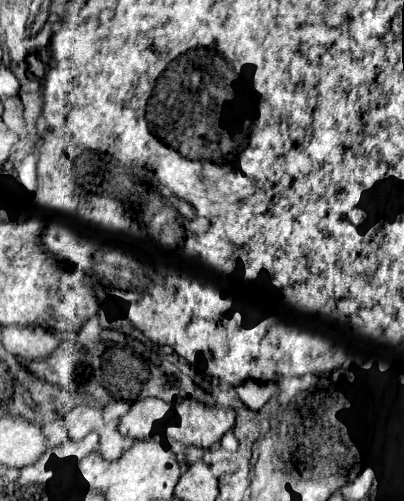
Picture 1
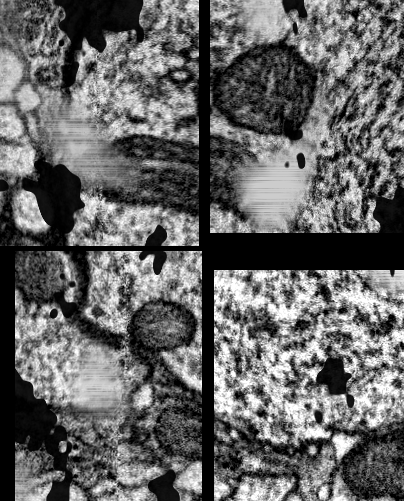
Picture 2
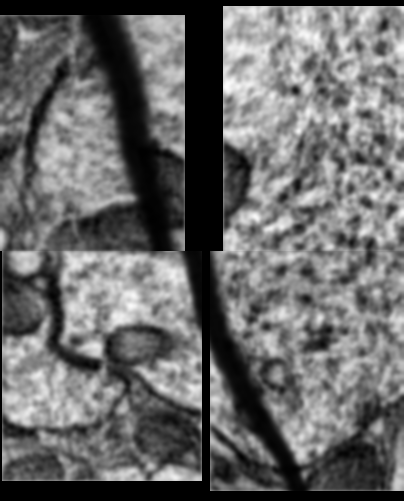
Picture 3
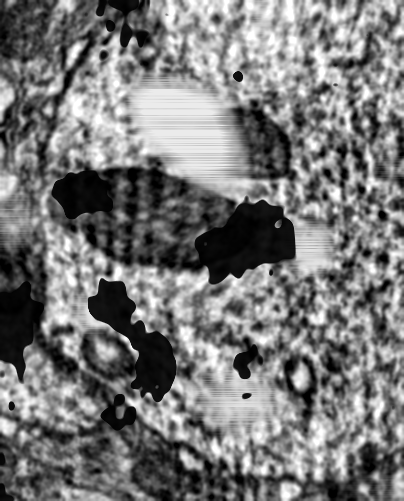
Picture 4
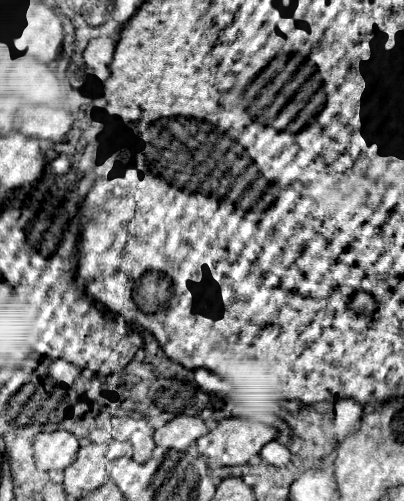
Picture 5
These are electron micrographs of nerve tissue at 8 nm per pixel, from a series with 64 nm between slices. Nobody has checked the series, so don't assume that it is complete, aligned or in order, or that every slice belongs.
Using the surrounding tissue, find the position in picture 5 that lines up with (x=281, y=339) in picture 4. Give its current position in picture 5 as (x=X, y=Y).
(x=333, y=281)

